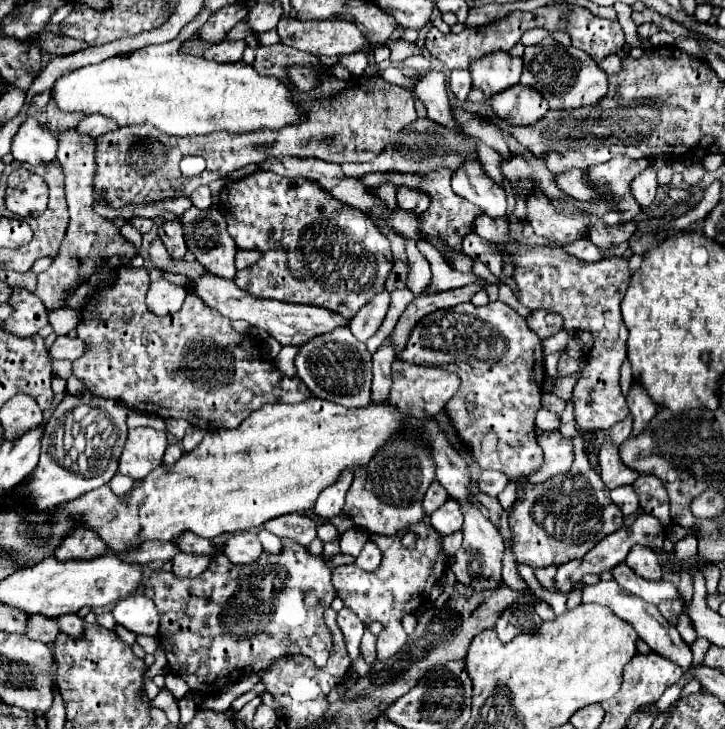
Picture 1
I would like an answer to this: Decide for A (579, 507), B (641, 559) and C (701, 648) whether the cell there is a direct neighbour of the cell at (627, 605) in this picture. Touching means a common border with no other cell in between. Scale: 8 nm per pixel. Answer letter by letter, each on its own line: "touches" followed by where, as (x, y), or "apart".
A: apart
B: apart
C: touches (691, 651)

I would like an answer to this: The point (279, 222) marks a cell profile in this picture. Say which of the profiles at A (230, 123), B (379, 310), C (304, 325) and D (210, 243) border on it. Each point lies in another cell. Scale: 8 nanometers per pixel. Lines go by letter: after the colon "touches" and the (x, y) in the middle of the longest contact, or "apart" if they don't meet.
A: apart
B: touches (368, 301)
C: touches (290, 302)
D: touches (226, 228)

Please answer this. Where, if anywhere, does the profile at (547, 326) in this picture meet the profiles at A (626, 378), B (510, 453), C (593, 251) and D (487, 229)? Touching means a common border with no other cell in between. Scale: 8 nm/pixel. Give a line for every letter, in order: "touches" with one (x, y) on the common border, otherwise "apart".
A: apart
B: touches (532, 329)
C: apart
D: apart

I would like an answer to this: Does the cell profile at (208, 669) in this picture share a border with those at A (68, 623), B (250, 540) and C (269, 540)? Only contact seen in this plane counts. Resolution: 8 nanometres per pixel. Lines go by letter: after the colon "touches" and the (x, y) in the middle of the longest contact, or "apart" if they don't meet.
A: apart
B: touches (254, 561)
C: touches (274, 552)

